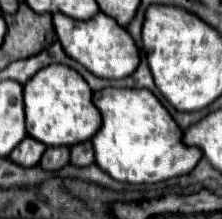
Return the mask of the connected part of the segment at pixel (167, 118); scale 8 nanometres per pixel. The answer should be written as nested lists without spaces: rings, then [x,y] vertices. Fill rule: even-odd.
[[[105,88],[93,94],[93,104],[101,112],[103,124],[99,132],[91,138],[93,150],[95,150],[95,164],[107,172],[117,182],[129,182],[129,184],[155,184],[163,182],[175,176],[189,174],[195,164],[201,158],[199,148],[189,148],[181,142],[181,130],[171,118],[171,114],[163,108],[163,104],[149,92],[149,90],[129,90],[129,88]]]

